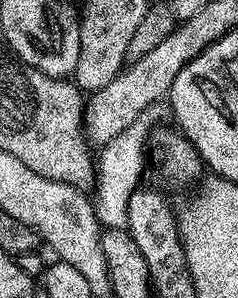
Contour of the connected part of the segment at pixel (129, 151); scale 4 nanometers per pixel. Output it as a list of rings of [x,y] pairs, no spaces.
[[[157,106],[149,107],[139,115],[133,125],[124,129],[113,141],[108,142],[99,150],[97,164],[96,195],[93,207],[96,219],[103,228],[124,227],[128,221],[128,207],[130,197],[141,184],[143,173],[148,167],[147,142],[152,128],[160,121],[160,110]]]

